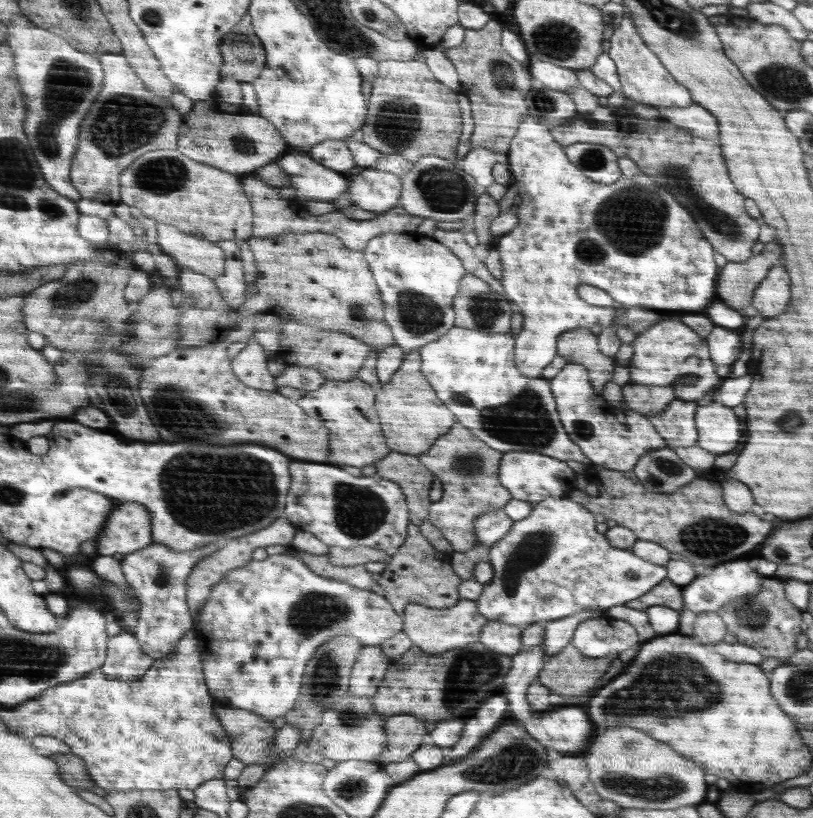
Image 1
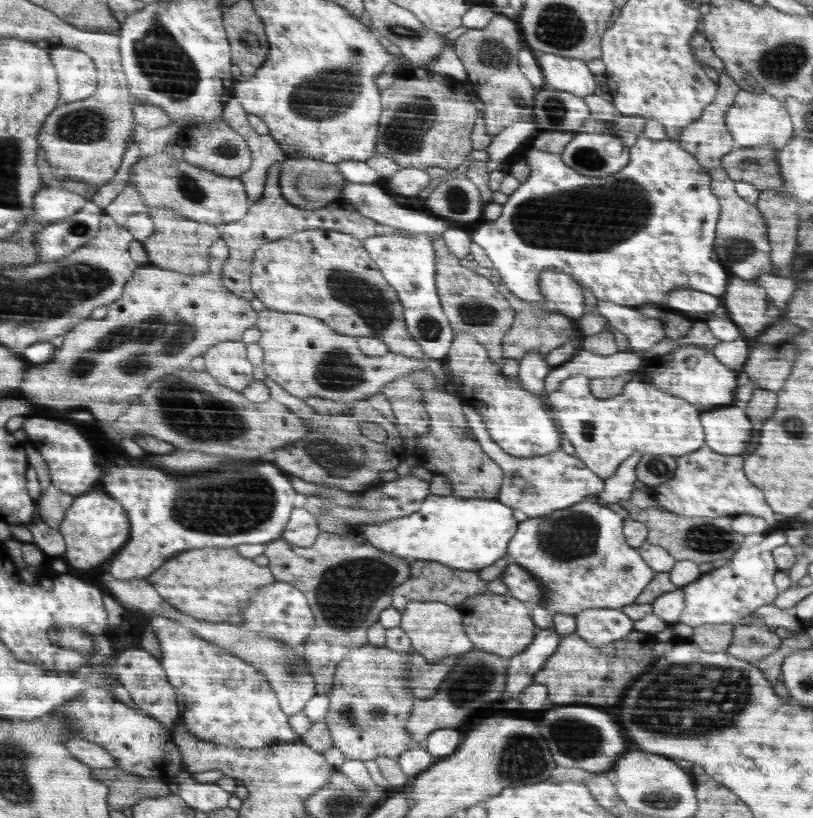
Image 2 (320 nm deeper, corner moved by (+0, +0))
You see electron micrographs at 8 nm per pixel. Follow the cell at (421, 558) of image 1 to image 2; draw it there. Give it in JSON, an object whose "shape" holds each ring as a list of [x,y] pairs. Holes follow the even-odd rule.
{"shape":[[[417,560],[411,562],[411,576],[393,590],[392,607],[402,612],[414,602],[440,602],[460,608],[471,596],[487,591],[487,581],[477,571],[460,570],[436,561]]]}

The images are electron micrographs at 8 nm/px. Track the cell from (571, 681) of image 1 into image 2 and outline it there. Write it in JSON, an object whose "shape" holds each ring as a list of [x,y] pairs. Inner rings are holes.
{"shape":[[[632,631],[612,644],[591,645],[578,634],[561,637],[558,650],[546,660],[540,672],[534,674],[534,682],[548,686],[548,700],[552,704],[618,704],[626,690],[646,672],[652,664],[652,648],[656,638],[640,631]]]}

